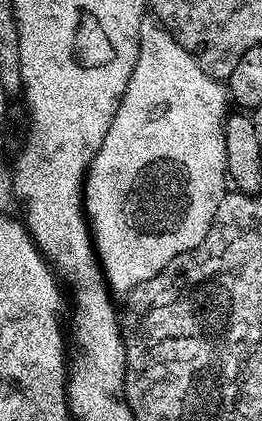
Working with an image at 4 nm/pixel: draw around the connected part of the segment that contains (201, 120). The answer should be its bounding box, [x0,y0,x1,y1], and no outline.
[83,20,229,296]

